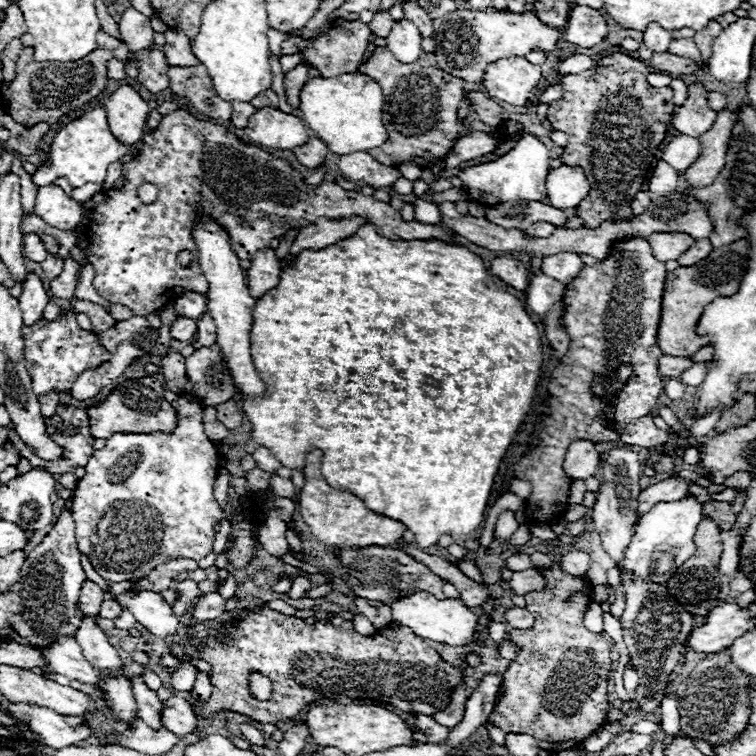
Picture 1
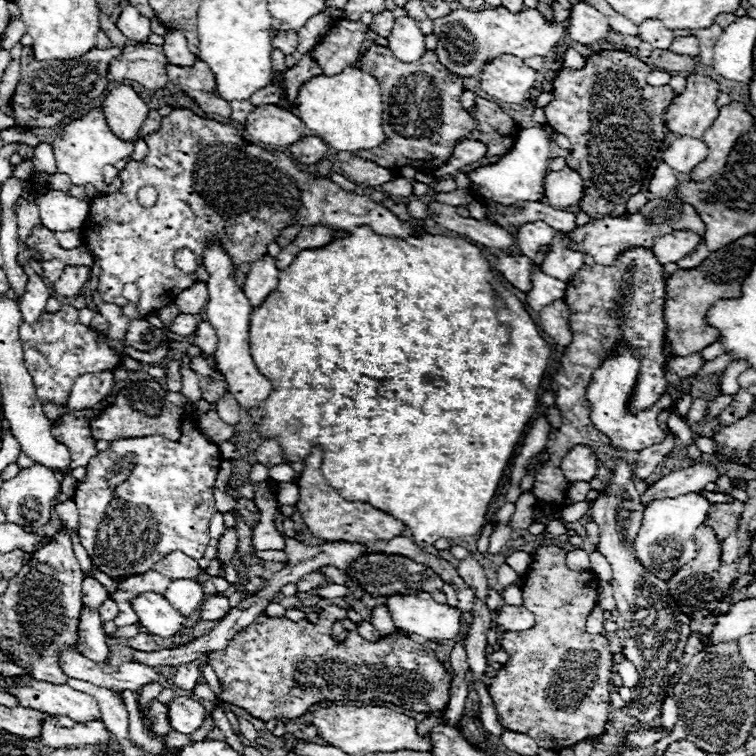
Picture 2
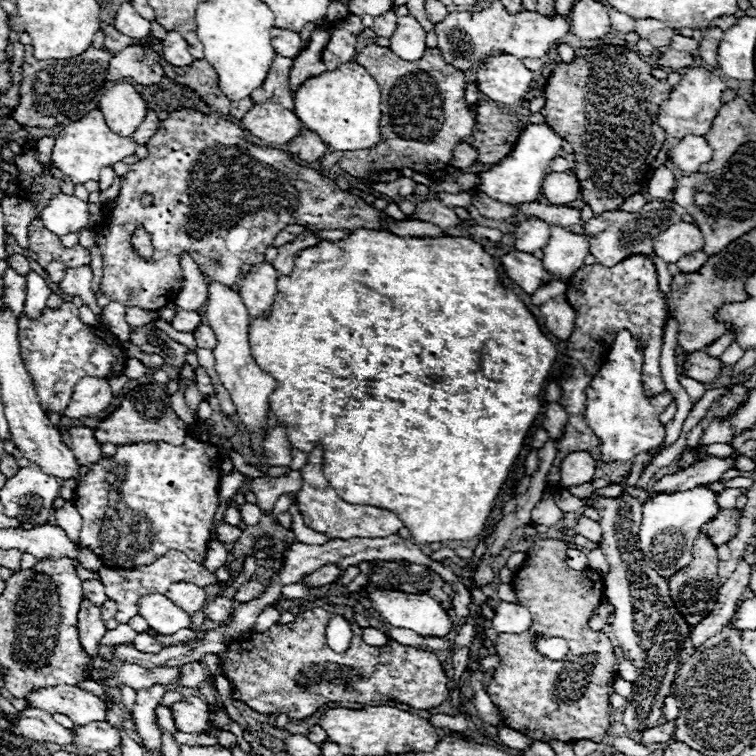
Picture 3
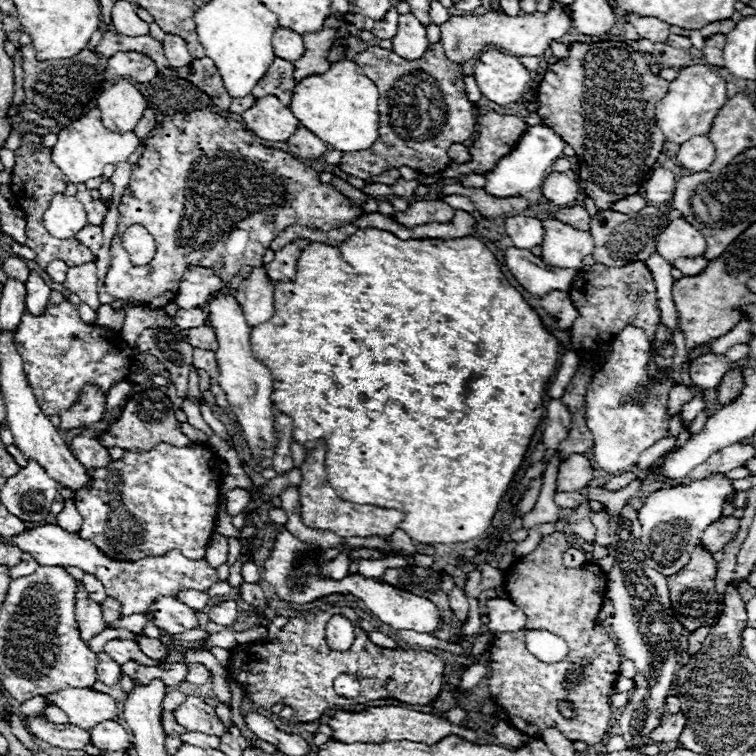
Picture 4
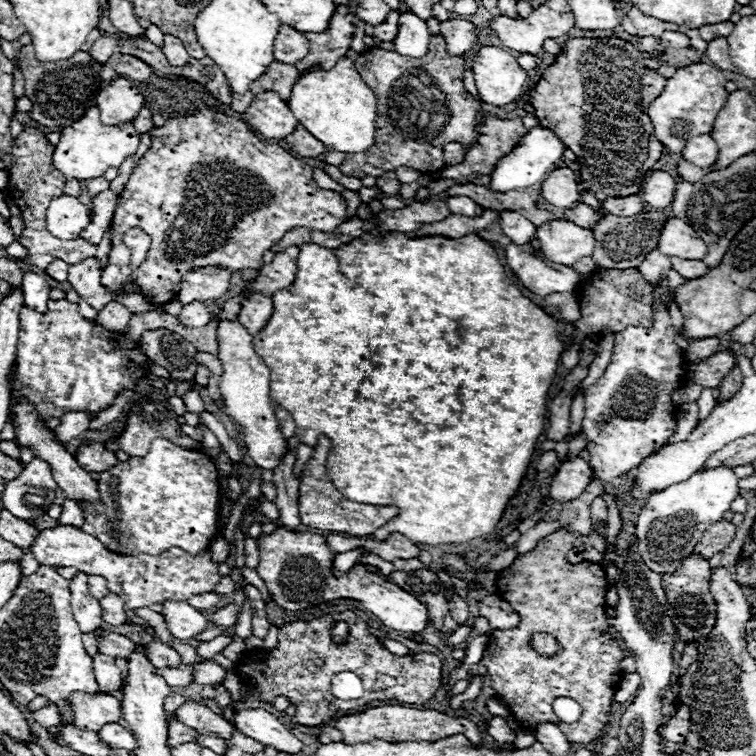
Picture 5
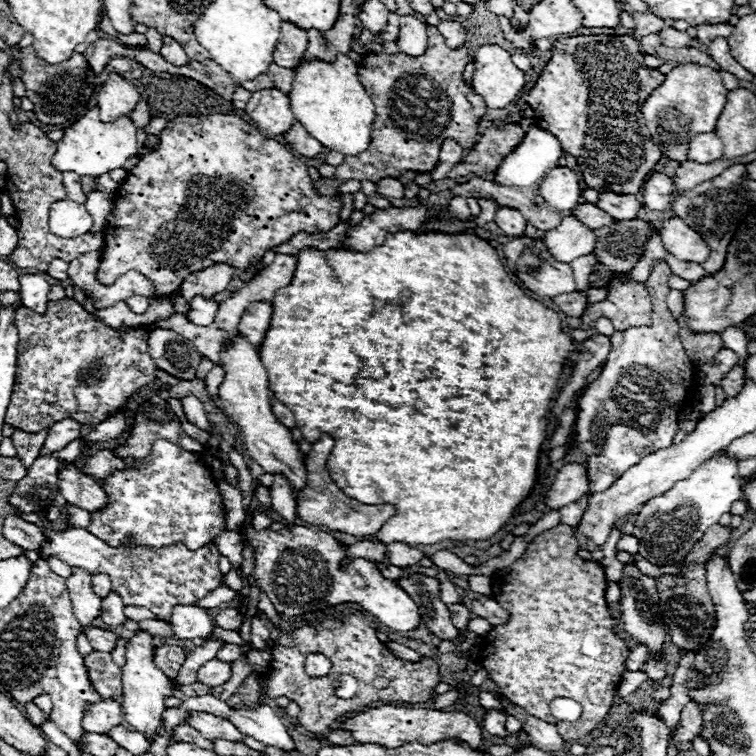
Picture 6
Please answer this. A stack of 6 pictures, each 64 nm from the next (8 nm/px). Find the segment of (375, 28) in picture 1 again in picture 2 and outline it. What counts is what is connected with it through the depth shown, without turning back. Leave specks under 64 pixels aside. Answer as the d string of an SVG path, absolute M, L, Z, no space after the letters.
M380 12L378 16L374 16L374 20L372 20L372 24L370 24L370 30L374 30L378 36L384 36L384 38L388 38L390 36L390 32L392 32L392 28L394 28L394 16L392 16L392 12Z

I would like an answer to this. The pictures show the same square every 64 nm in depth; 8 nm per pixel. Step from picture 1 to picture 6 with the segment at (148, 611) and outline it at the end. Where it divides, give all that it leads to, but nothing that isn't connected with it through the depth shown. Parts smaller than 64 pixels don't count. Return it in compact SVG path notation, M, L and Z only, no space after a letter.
M178 604L178 608L174 608L170 616L170 624L178 640L208 638L208 634L214 628L214 622L204 608L184 606L184 604Z

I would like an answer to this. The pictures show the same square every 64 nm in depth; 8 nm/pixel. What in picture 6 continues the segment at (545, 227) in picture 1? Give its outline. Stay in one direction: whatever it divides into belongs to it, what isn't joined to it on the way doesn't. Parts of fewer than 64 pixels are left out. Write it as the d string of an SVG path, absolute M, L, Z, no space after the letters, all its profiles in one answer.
M498 208L494 222L510 238L522 238L522 236L526 236L526 220L522 218L522 214L518 210Z

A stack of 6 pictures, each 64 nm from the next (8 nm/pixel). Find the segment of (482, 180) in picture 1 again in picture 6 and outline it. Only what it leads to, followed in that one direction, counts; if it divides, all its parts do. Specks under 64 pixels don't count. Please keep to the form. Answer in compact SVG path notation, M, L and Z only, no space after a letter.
M532 126L522 144L502 160L498 172L494 172L494 182L500 186L532 186L556 166L562 154L564 150L556 136Z

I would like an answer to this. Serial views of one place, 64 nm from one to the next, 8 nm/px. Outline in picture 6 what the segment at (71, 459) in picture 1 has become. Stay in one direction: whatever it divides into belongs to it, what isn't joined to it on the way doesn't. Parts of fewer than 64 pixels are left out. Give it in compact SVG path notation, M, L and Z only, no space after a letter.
M98 450L98 452L90 454L90 456L86 456L86 458L80 462L80 468L82 468L86 474L102 480L102 478L106 478L108 474L112 474L114 470L124 470L126 464L124 464L118 456L114 456L112 450Z

